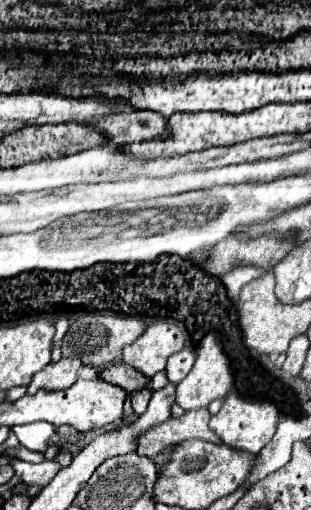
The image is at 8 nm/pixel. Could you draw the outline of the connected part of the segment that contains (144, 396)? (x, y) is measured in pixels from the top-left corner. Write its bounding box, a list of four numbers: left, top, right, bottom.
[131,389,151,415]

